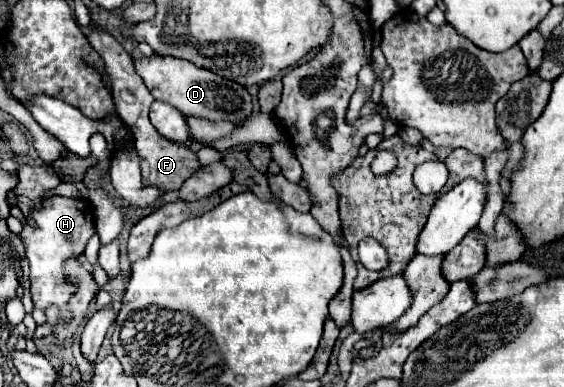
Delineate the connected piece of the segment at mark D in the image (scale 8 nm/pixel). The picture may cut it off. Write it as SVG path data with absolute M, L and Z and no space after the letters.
M154 53L152 57L134 59L134 65L136 65L136 73L144 79L154 99L170 103L186 117L194 115L194 117L202 117L210 121L232 121L240 125L246 117L252 115L252 97L242 85L238 85L236 81L222 79L208 69L200 69L198 65L192 65L190 61L168 57L168 55L162 57Z

